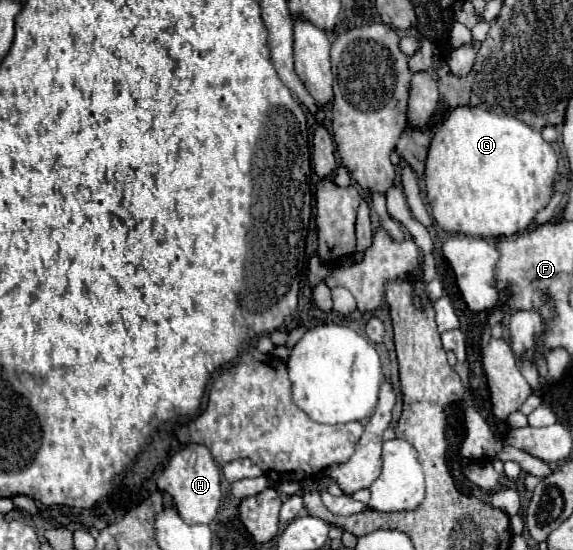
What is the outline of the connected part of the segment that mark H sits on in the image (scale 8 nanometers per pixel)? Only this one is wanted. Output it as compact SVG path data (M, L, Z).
M191 444L171 456L167 468L159 474L157 486L161 492L173 496L177 512L189 524L209 524L215 520L221 506L221 472L205 446Z

